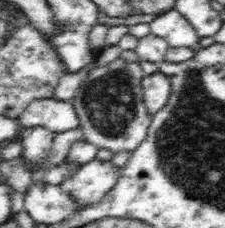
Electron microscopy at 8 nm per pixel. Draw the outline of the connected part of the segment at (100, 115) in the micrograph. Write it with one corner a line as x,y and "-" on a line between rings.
121,58
103,67
95,66
88,73
88,76
83,80
83,84
80,84
77,88
71,103
79,117
80,129
89,143
95,145
98,149
107,148
114,154
119,154
119,152
133,152
146,140
152,115
147,112
143,100
141,81
145,76
143,69
141,69
141,61
129,63

